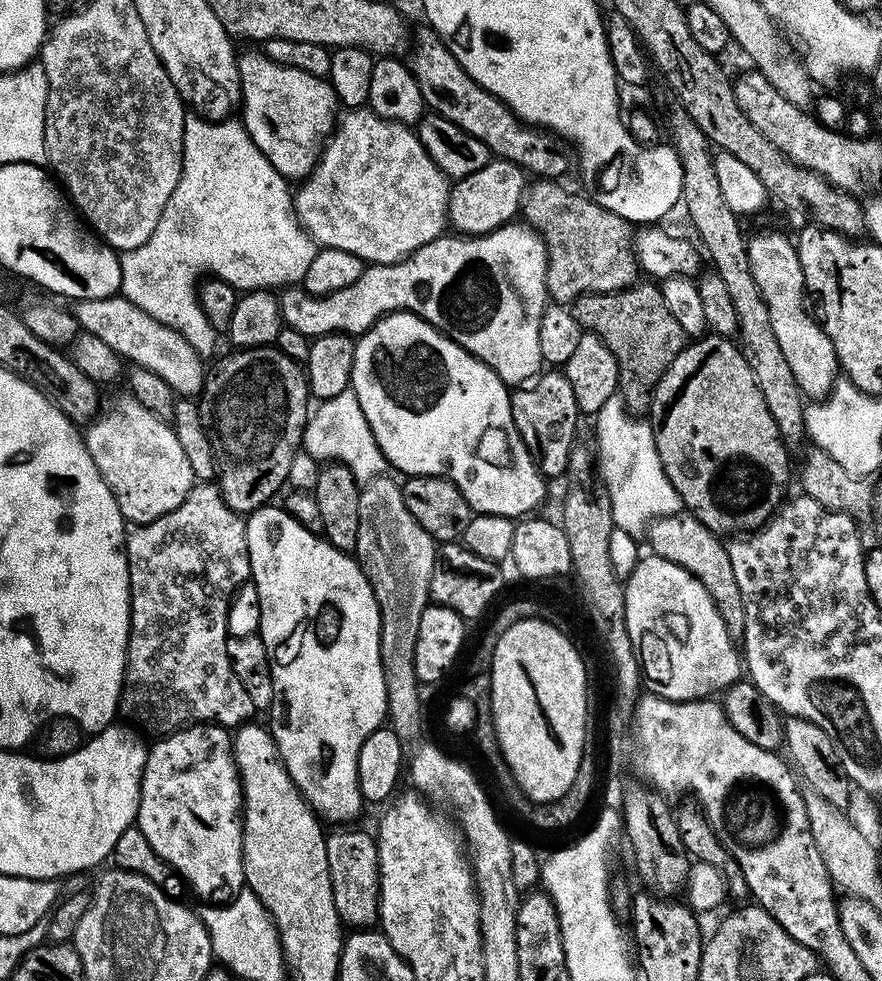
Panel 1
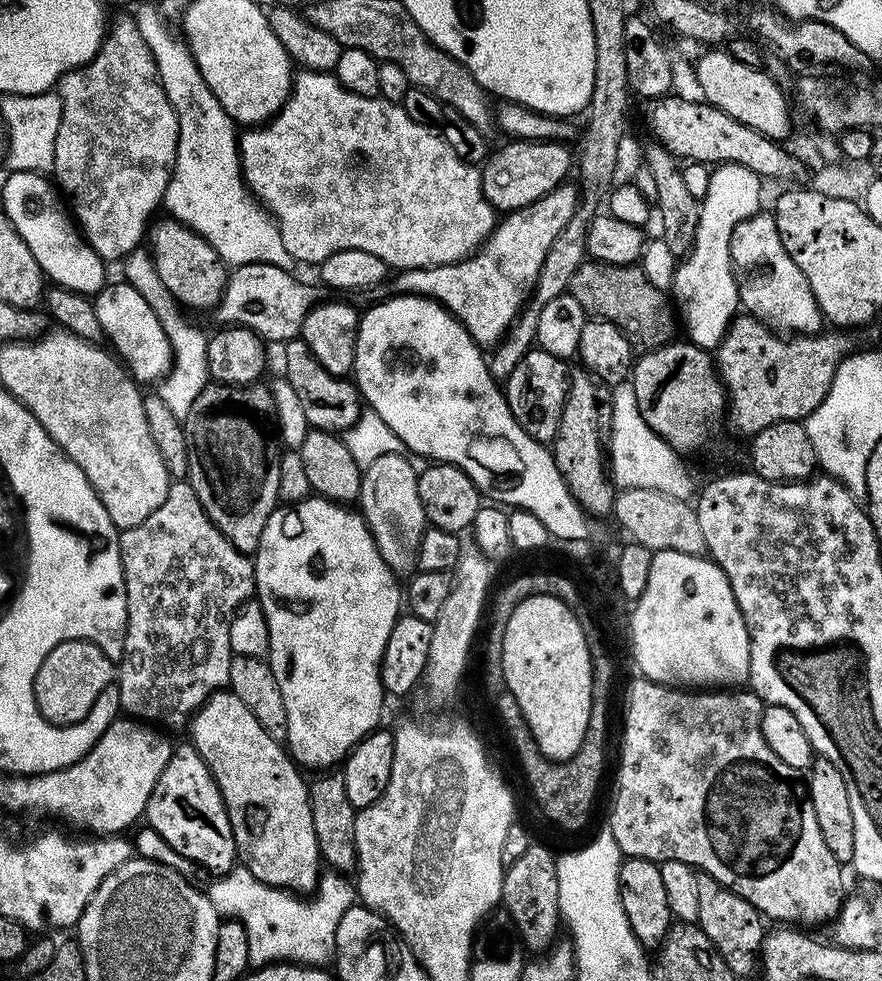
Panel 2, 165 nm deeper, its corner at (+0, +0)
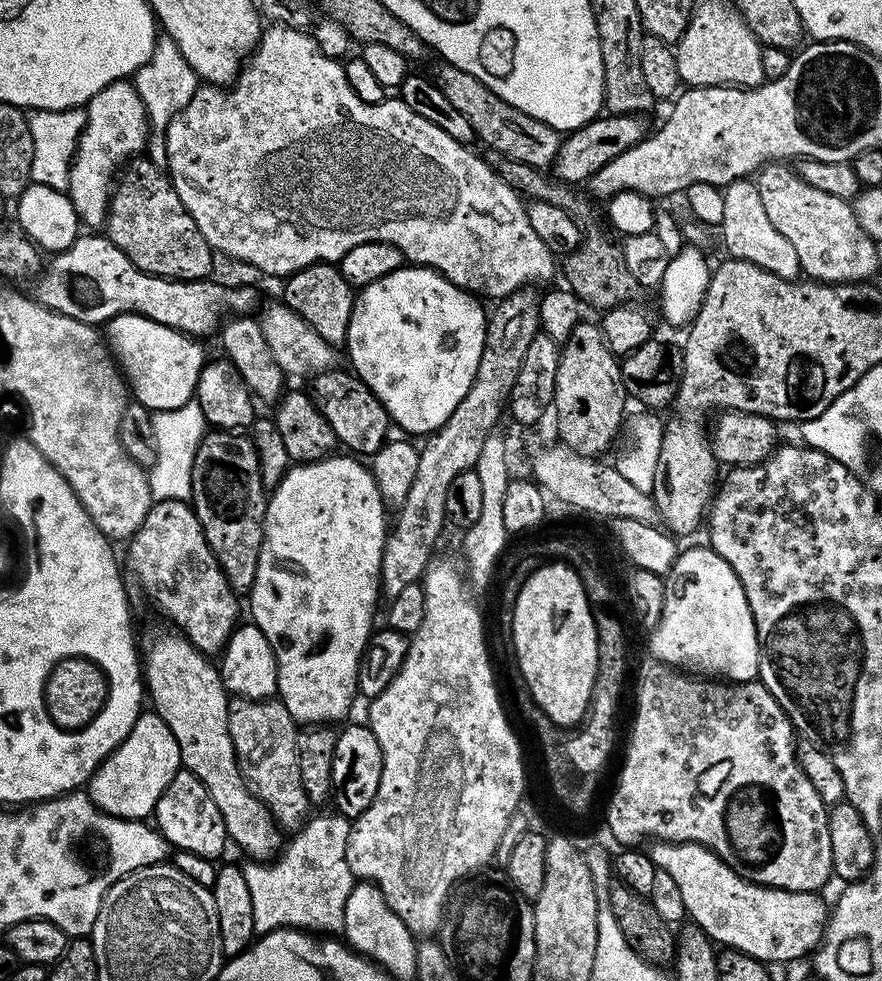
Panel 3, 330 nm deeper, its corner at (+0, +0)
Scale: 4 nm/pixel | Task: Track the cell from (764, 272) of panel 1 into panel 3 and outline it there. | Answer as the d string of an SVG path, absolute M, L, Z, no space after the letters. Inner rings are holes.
M751 179L736 180L723 189L722 222L719 231L724 231L724 244L728 247L727 255L733 260L745 260L762 270L778 274L778 278L795 281L801 275L798 253L794 246L774 230L774 222L766 215L762 206L762 194Z

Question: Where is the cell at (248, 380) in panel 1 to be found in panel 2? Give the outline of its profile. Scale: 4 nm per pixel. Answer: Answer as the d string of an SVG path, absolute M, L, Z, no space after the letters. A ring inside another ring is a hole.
M209 382L205 384L202 394L198 394L198 398L194 400L194 406L190 406L190 410L187 416L183 417L182 423L184 433L188 439L187 481L189 486L194 490L194 494L198 494L198 502L202 502L202 510L206 510L210 522L214 522L214 526L218 526L218 530L222 530L225 538L228 539L238 551L245 554L255 553L256 547L258 547L260 539L262 538L262 530L266 526L266 522L270 518L272 511L278 507L278 501L280 500L280 495L278 494L278 474L280 473L282 444L278 439L276 408L271 387L269 387L267 383L264 384L264 382L242 384L239 386Z

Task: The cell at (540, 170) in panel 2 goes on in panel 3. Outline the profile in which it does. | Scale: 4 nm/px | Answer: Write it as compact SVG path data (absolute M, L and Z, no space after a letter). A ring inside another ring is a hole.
M604 114L601 120L589 119L583 126L569 131L563 137L556 159L550 165L551 175L564 184L583 185L598 170L602 170L606 162L618 158L618 154L630 150L649 135L650 127L648 128L644 120L647 119L640 114L626 116Z

